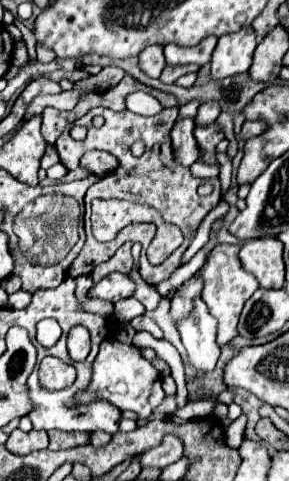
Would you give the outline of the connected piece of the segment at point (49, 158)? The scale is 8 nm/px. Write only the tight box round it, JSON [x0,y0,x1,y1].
[40,145,60,170]

